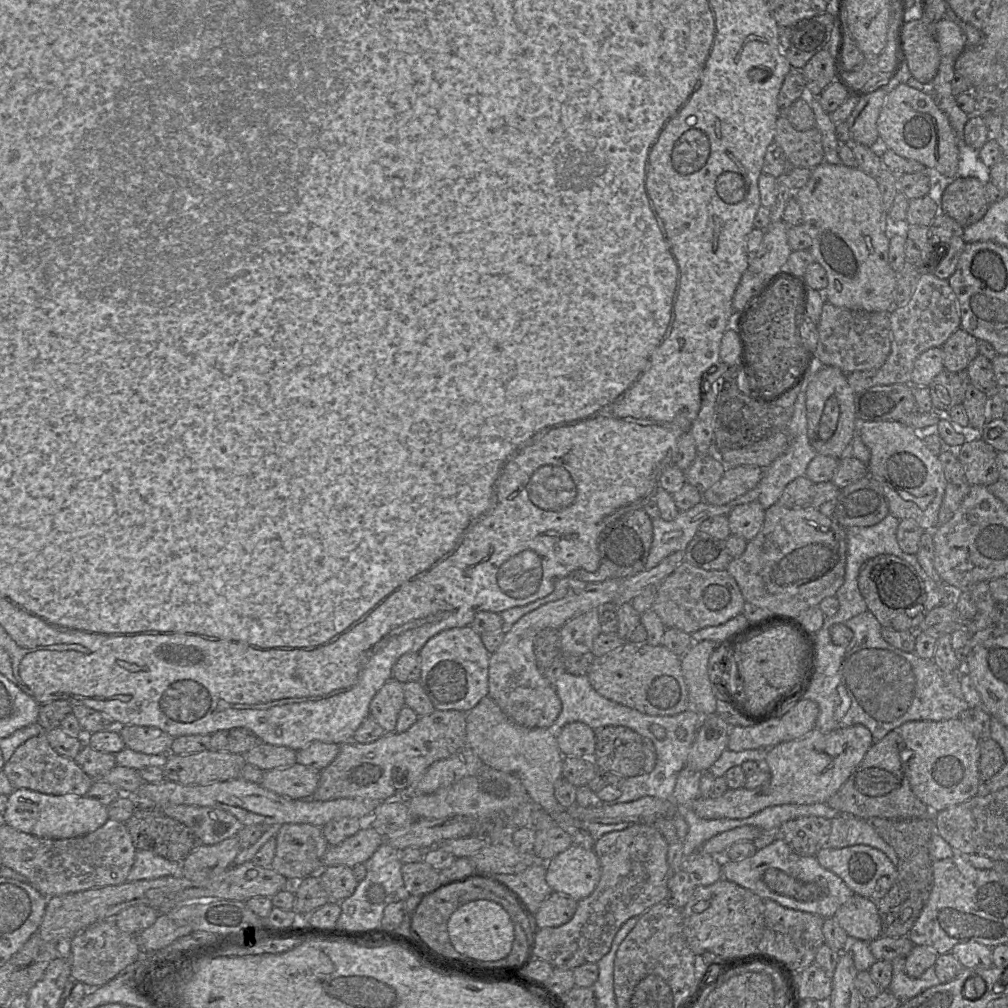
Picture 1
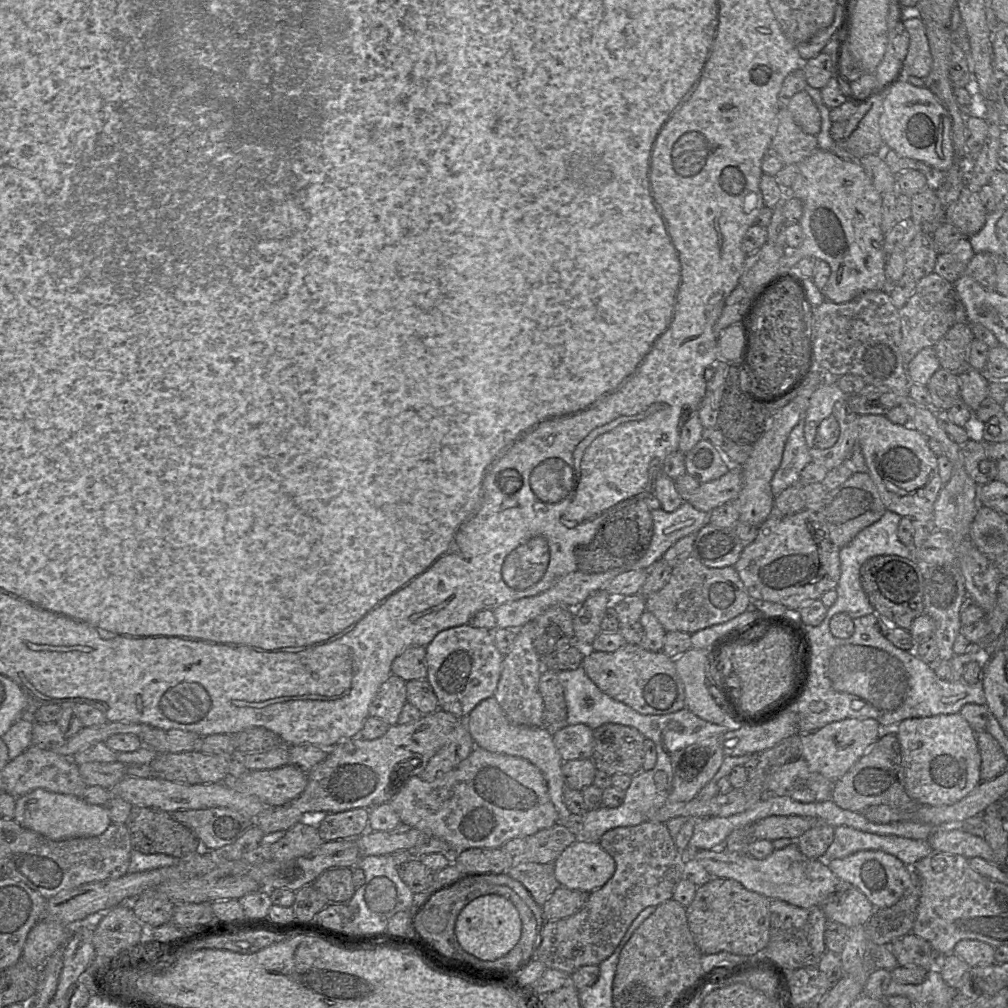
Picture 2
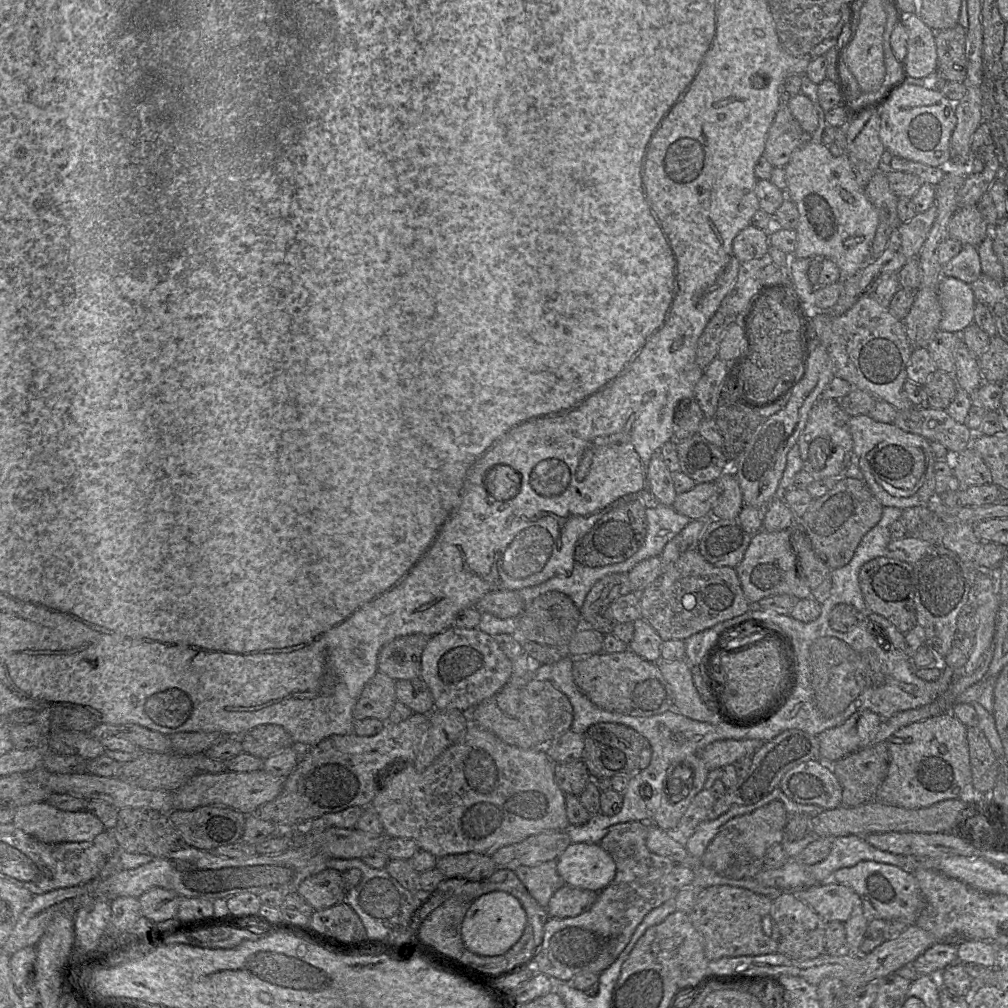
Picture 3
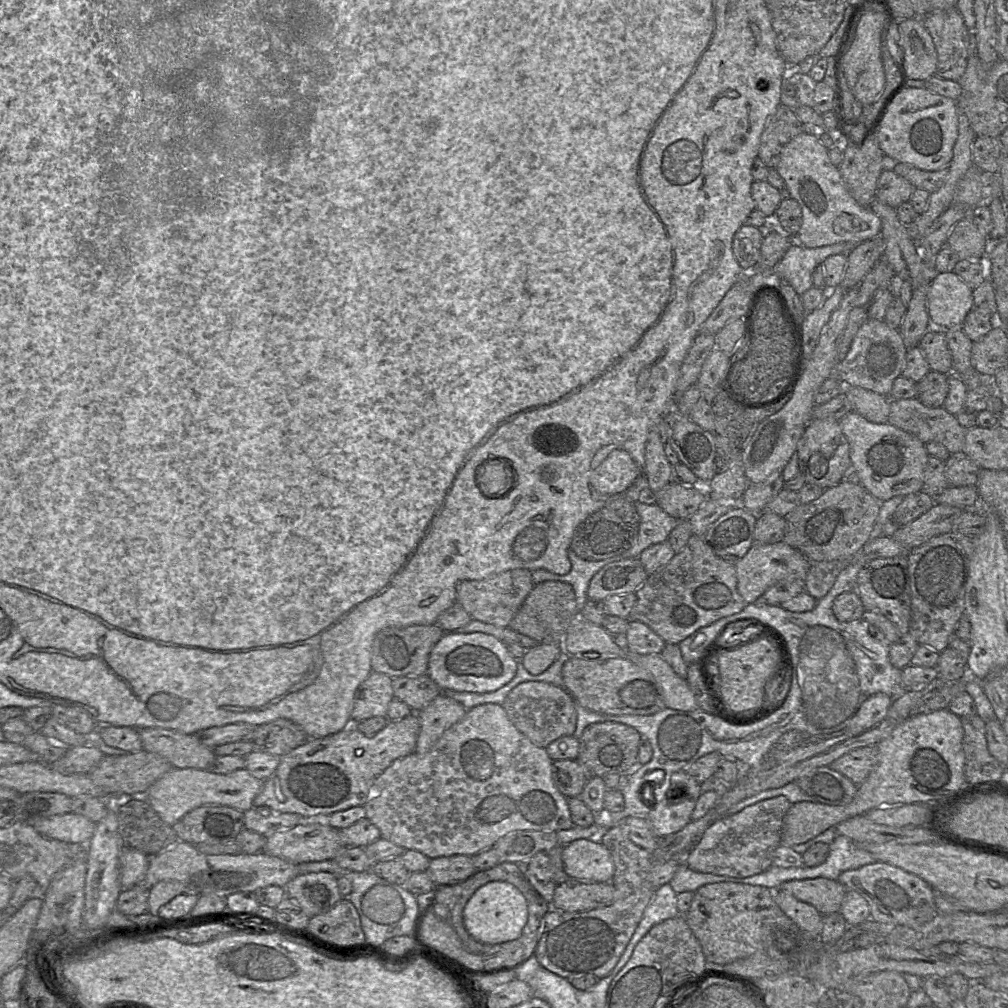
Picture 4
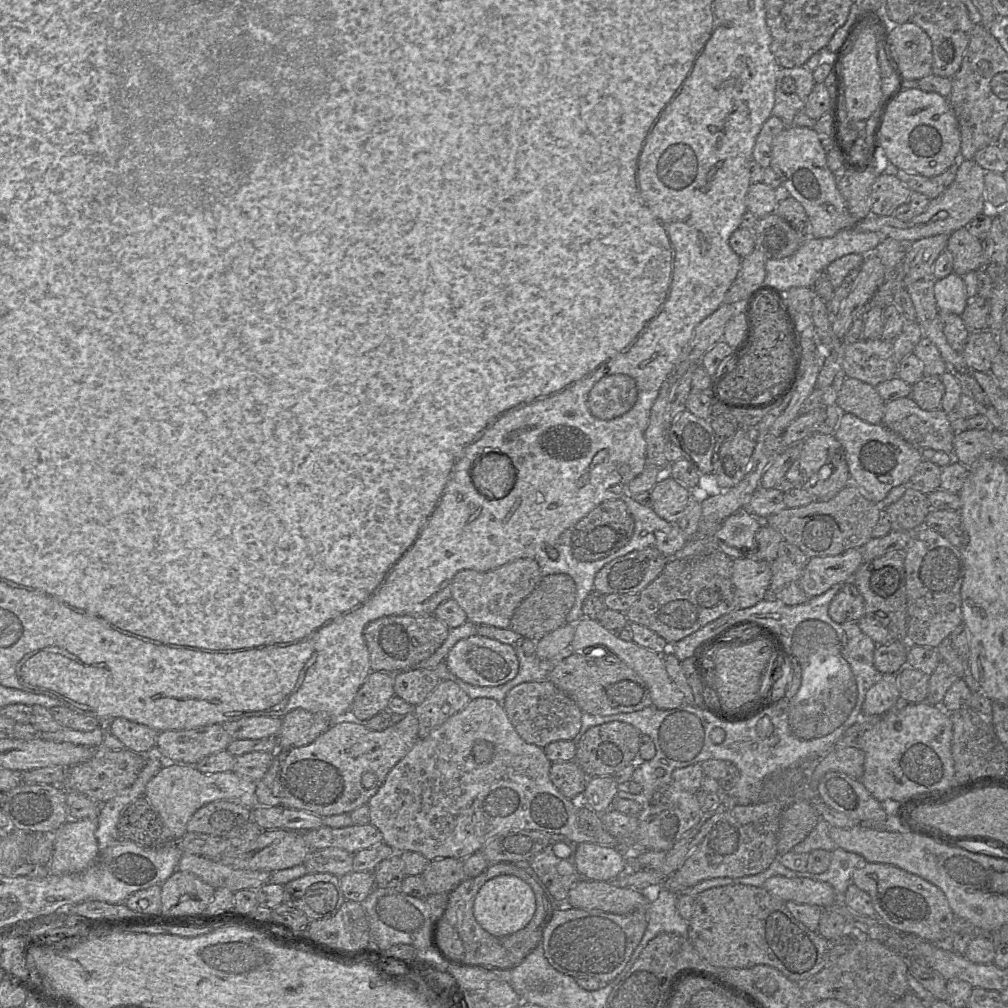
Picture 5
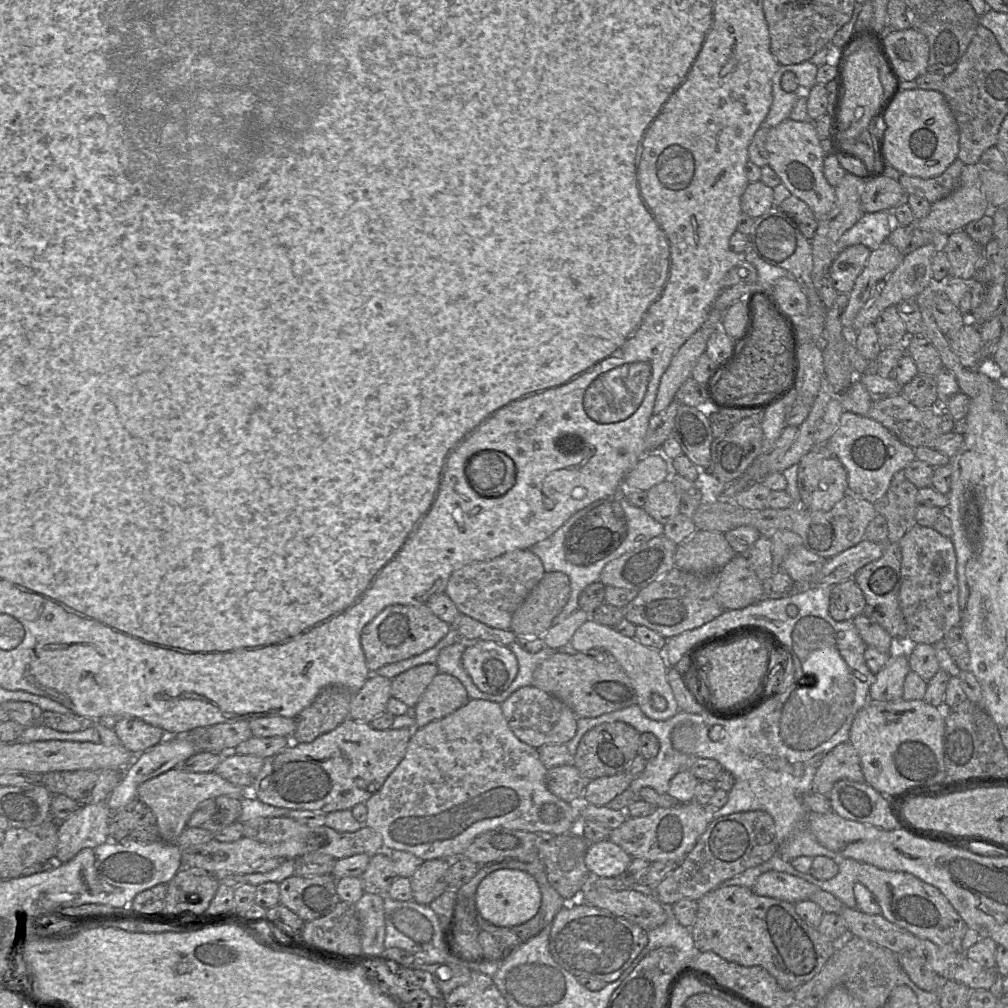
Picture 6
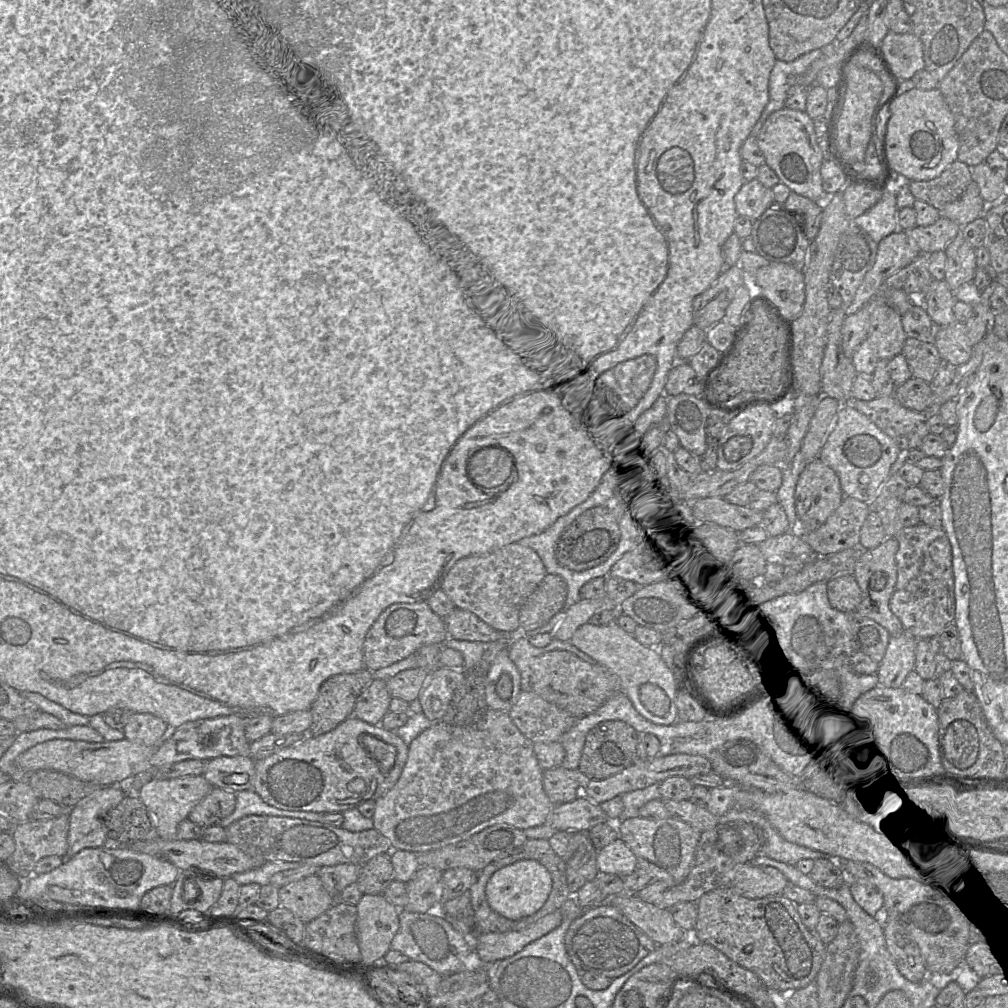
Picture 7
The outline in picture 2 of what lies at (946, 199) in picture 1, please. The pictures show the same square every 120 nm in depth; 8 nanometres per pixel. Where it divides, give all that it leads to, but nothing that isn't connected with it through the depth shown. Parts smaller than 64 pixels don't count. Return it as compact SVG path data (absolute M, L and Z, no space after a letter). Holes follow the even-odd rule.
M966 185L960 191L959 196L951 202L945 210L944 221L956 227L965 237L970 237L979 232L985 224L987 211L977 191L972 191Z

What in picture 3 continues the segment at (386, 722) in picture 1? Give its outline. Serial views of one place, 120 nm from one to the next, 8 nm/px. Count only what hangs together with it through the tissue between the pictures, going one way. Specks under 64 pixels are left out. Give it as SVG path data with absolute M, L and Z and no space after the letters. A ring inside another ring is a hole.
M377 671L364 686L353 708L355 722L365 718L388 721L397 702L395 683L394 679Z

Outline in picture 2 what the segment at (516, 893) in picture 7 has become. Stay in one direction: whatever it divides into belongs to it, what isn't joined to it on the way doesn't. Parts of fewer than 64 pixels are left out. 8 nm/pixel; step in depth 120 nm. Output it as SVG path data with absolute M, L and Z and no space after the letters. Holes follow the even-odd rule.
M488 894L469 902L455 922L455 936L462 949L482 961L505 956L519 941L521 919L514 904L505 897Z

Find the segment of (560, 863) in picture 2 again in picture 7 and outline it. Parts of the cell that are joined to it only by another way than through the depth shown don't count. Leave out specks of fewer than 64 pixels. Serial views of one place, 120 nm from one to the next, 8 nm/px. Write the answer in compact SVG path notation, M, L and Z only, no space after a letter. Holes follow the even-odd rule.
M620 837L597 851L596 864L600 873L623 877L637 869L635 855Z

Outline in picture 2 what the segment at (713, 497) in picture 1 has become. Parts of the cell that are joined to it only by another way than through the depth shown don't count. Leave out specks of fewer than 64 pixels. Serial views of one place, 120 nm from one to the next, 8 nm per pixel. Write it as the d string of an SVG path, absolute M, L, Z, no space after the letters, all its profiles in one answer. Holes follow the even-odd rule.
M730 466L730 470L718 479L701 483L688 502L697 510L709 513L727 502L736 501L742 490L741 466Z

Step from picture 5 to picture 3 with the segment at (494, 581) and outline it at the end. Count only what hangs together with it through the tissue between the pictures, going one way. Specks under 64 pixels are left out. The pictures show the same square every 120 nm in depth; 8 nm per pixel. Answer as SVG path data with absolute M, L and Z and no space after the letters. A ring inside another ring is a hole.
M496 590L483 595L474 606L480 613L490 613L498 618L517 618L524 609L518 590Z

